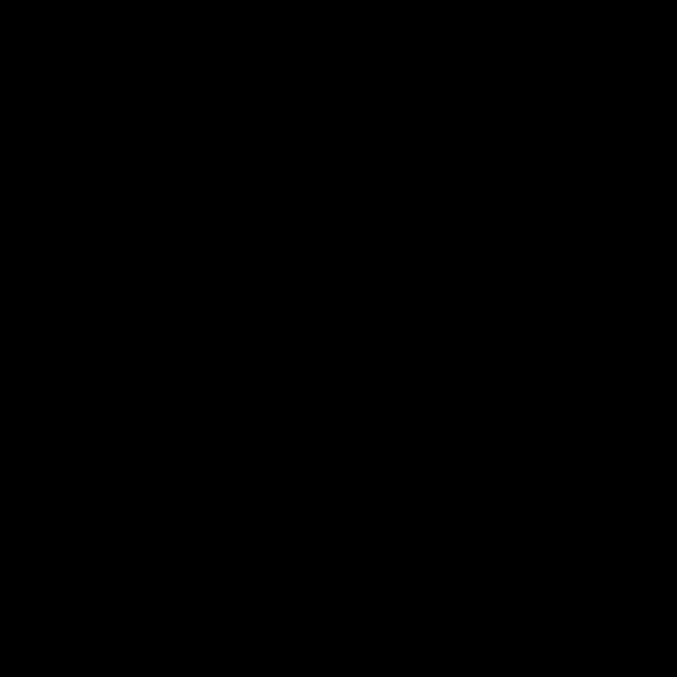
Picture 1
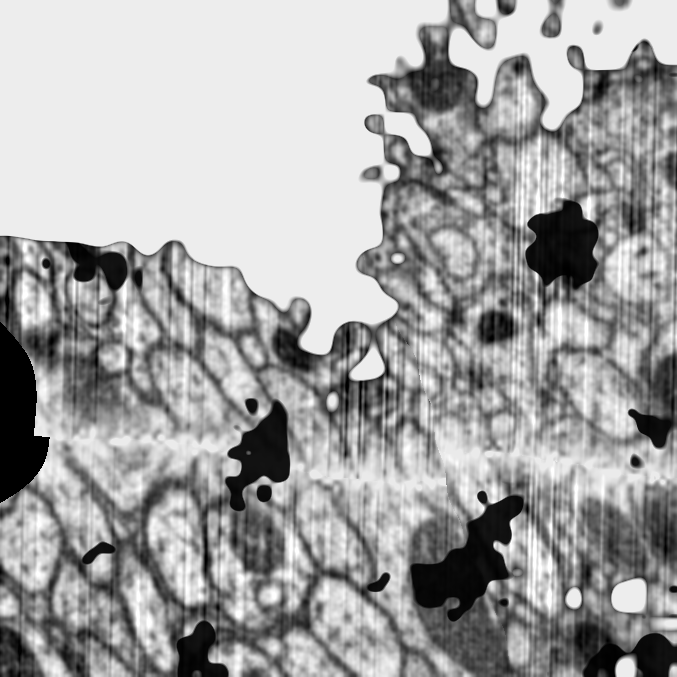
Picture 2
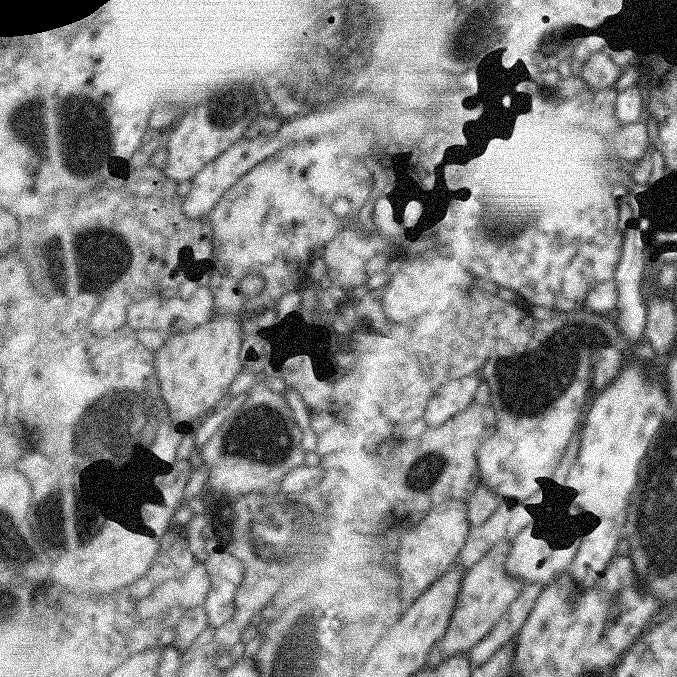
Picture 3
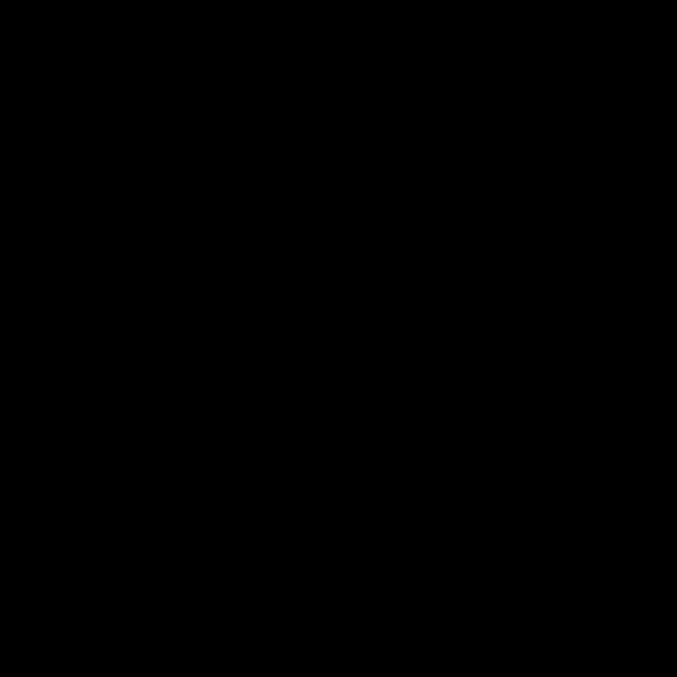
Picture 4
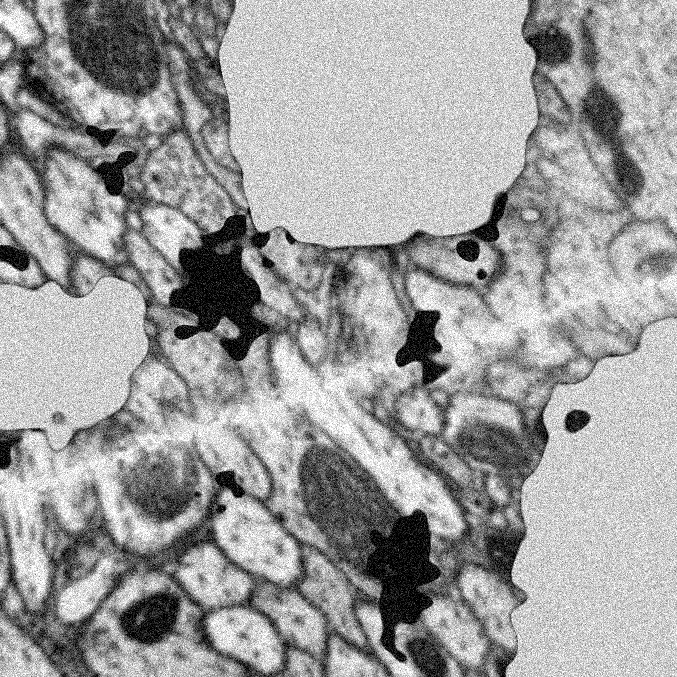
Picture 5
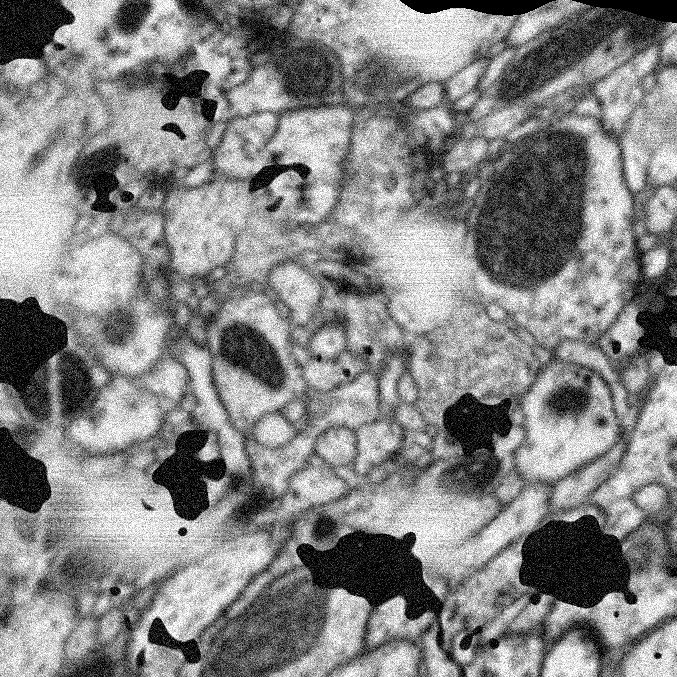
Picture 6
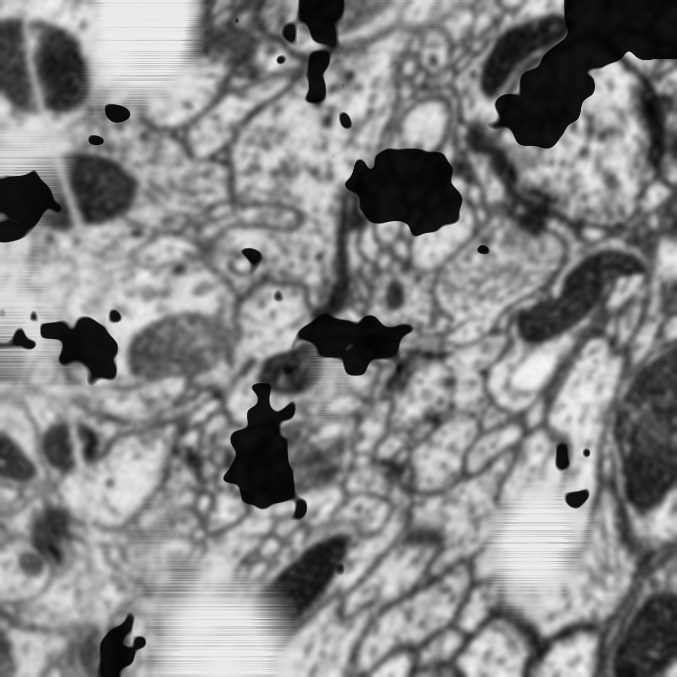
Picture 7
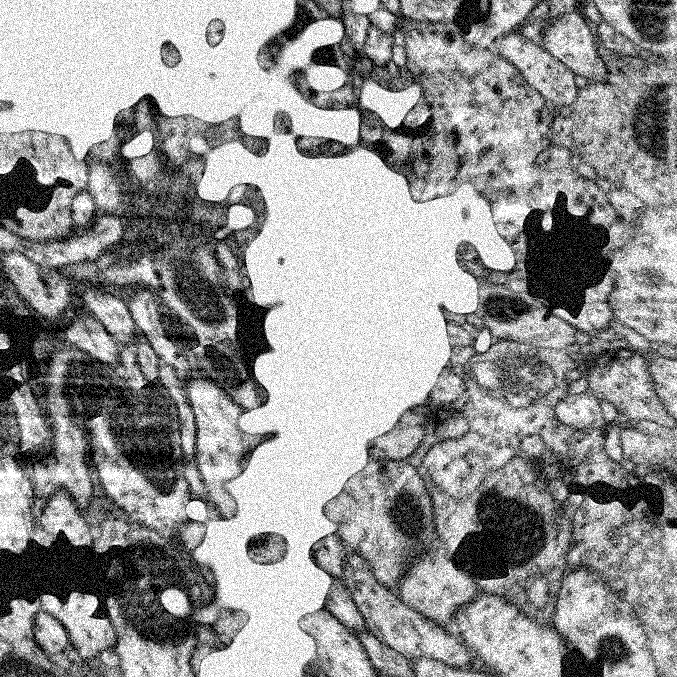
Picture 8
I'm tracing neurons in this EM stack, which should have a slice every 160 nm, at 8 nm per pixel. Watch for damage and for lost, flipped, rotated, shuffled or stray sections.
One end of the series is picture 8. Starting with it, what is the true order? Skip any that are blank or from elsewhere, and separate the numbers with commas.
8, 7, 3, 6, 2, 5

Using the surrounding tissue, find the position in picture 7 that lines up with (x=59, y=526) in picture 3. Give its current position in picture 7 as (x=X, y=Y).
(x=62, y=441)

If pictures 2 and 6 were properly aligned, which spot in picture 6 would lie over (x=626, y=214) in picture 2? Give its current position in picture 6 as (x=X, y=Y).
(x=127, y=220)

